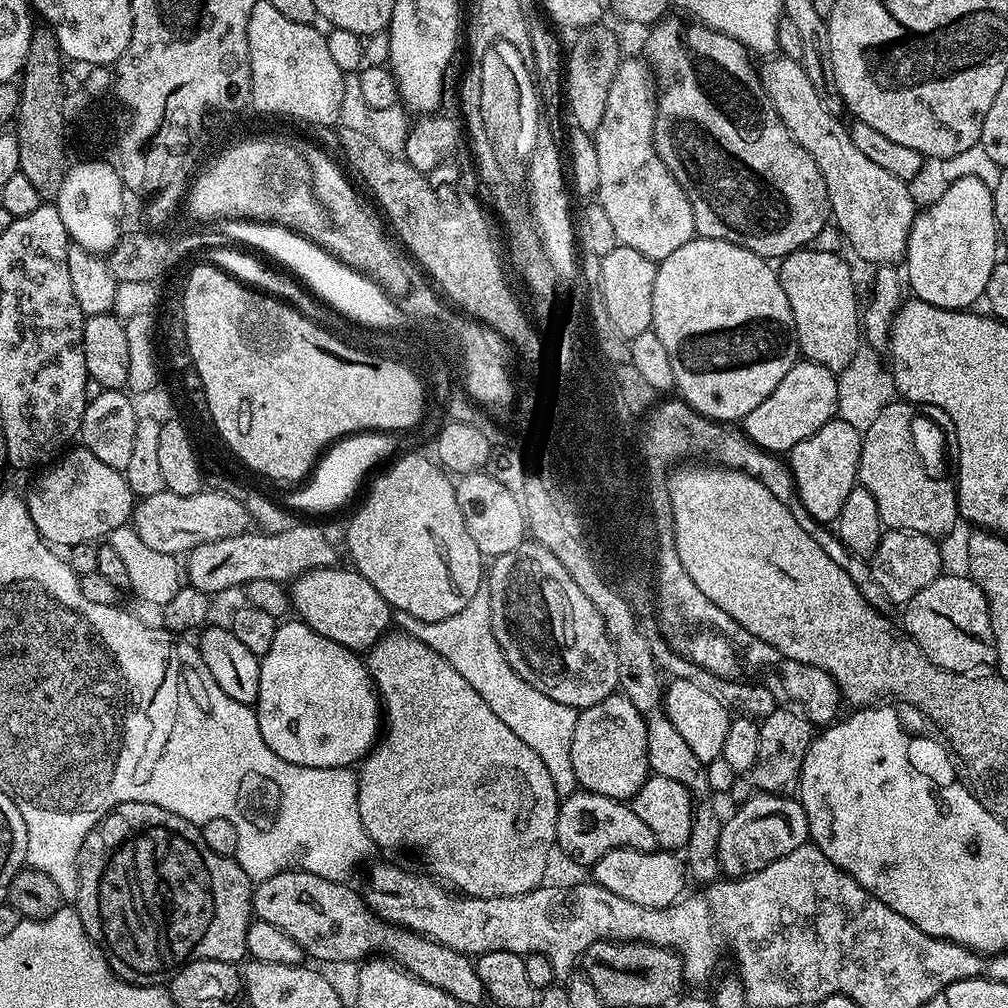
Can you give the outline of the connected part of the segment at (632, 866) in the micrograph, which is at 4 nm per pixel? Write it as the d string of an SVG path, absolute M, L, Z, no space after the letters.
M615 848L610 850L610 854L602 854L602 858L598 858L598 862L591 865L590 876L595 883L618 894L618 898L626 898L638 906L647 908L669 908L686 892L686 864L672 850L643 852L633 848Z

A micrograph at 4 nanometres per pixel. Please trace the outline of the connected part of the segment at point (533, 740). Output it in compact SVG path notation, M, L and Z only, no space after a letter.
M480 591L458 610L450 618L442 618L438 622L415 621L414 635L424 644L429 644L435 652L482 698L486 698L486 706L546 762L546 770L550 770L550 778L554 778L556 795L563 798L577 791L576 775L574 766L570 762L570 742L574 738L574 726L576 725L577 709L566 706L562 702L554 702L554 698L546 698L542 690L534 690L530 682L526 682L513 670L510 662L502 654L502 646L498 646L498 638L494 638L492 619L490 618L490 598L487 591Z

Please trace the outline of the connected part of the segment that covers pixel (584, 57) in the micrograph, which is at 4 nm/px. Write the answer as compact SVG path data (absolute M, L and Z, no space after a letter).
M599 24L583 29L566 54L564 98L566 104L568 100L577 128L582 131L579 133L590 136L594 136L601 125L602 114L605 113L606 102L609 100L610 86L622 59L615 34L605 26Z

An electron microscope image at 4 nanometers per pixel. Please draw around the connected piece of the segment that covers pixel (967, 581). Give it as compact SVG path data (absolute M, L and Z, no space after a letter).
M941 574L914 598L903 605L902 627L912 641L947 672L975 673L983 664L996 663L994 630L990 626L990 610L986 594L968 576L952 577Z

